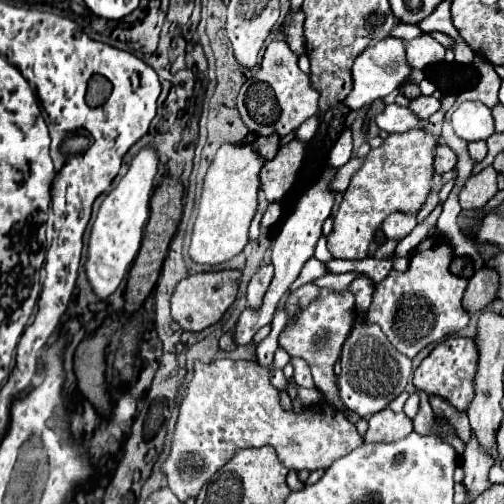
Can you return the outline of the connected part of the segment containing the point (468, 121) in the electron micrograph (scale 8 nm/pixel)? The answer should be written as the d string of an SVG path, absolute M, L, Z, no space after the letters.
M463 101L451 117L455 133L465 141L479 141L493 135L491 109L479 101Z

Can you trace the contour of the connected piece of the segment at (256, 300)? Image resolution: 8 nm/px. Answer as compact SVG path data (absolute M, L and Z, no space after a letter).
M267 263L263 265L249 281L249 287L247 287L247 303L251 307L259 307L261 305L261 297L265 295L269 283L273 279L273 265Z

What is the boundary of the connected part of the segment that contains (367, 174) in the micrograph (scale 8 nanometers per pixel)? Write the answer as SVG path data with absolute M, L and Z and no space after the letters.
M411 129L409 133L397 133L383 141L381 147L371 149L365 155L361 169L351 177L343 201L335 215L333 231L329 233L329 251L337 259L365 259L369 245L375 239L375 231L381 229L385 217L391 213L417 215L431 193L433 185L433 157L439 137L425 129Z

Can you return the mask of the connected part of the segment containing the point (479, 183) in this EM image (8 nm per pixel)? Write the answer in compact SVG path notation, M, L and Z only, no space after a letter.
M489 165L483 171L479 171L477 175L469 177L469 181L463 185L463 189L459 193L461 209L465 209L465 211L481 209L495 193L497 193L497 173Z

